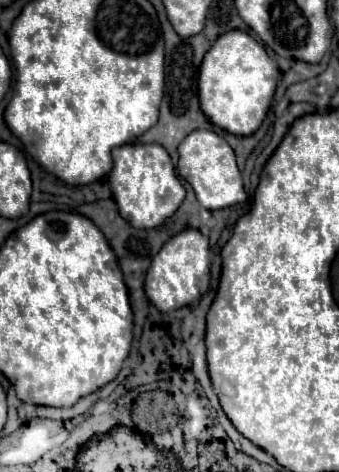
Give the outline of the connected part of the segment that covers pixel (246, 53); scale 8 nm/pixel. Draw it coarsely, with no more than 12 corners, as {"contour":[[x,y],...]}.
{"contour":[[245,31],[205,53],[199,101],[209,121],[259,129],[281,71]]}

